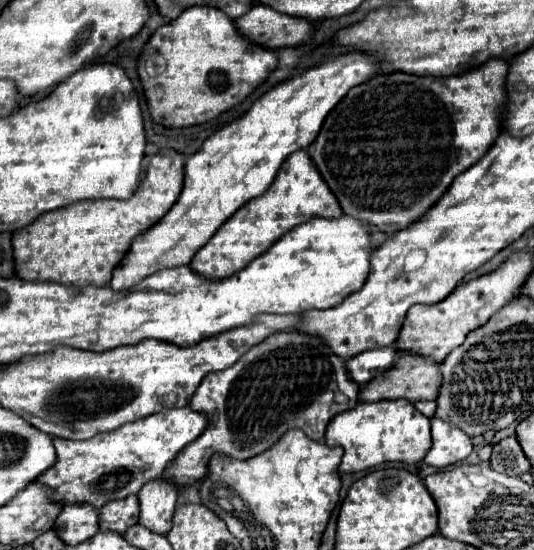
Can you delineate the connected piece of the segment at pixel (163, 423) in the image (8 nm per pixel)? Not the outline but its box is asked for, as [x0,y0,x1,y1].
[38,406,208,508]

